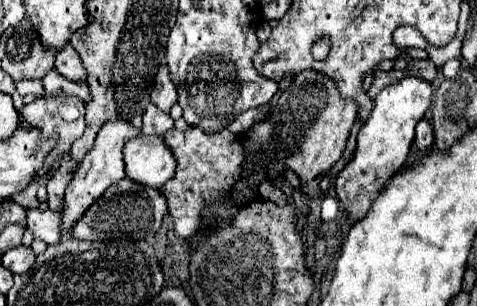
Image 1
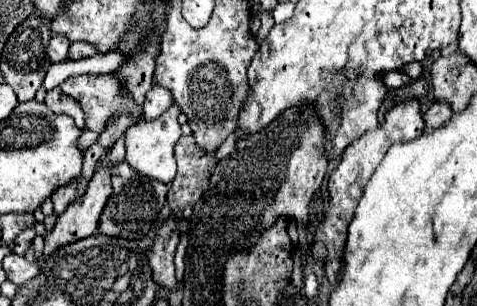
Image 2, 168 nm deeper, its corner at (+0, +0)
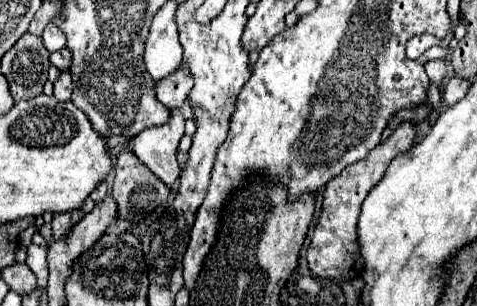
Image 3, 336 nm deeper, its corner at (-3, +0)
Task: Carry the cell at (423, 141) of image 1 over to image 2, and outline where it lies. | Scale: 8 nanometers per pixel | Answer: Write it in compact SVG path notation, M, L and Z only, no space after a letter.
M435 101L435 103L429 107L429 111L423 115L423 121L425 121L427 131L433 131L433 129L445 125L445 121L449 121L451 115L453 115L453 111L451 111L451 105L449 105L449 103L445 103L445 101L439 103L439 101Z

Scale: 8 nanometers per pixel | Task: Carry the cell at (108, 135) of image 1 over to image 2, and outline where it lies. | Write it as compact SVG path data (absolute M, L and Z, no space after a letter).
M103 165L97 167L97 175L89 181L85 195L77 203L73 203L73 207L69 207L69 211L65 211L61 219L57 219L53 231L45 237L43 257L51 255L55 249L67 243L75 243L79 239L97 233L99 217L103 213L109 195L113 193L109 175L111 175L111 167L103 167Z

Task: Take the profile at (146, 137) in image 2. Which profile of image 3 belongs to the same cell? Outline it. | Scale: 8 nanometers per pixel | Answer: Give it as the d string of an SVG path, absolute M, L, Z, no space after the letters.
M174 111L170 119L160 127L150 127L132 139L130 149L136 157L168 187L174 187L180 177L180 167L176 161L178 143L184 135L184 117Z

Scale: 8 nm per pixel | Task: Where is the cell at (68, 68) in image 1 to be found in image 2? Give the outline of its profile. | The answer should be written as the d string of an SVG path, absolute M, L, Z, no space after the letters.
M53 35L47 47L47 55L51 59L51 63L61 63L67 59L67 49L69 49L69 39L65 39L65 35Z

